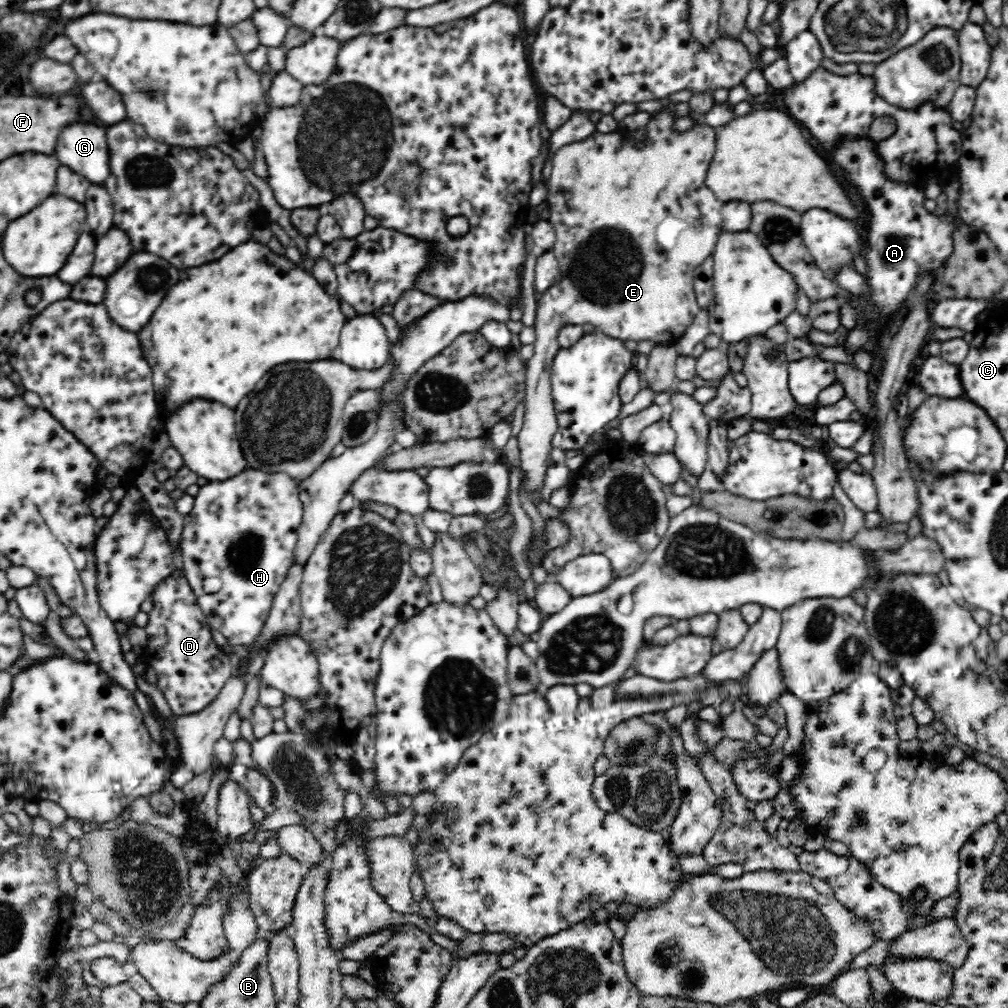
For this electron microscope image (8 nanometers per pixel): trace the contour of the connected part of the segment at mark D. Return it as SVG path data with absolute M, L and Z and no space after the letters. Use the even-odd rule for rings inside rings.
M172 572L156 584L151 596L153 610L148 612L145 626L148 645L144 653L149 666L158 674L158 687L172 713L192 715L208 709L220 691L233 678L234 667L223 648L216 645L209 633L210 626L198 606L195 594L184 572Z

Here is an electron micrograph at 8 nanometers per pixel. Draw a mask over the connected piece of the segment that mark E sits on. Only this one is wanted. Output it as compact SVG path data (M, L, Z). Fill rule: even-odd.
M664 97L662 104L659 110L649 114L650 118L641 131L636 129L633 131L619 131L617 135L599 135L594 133L584 138L584 140L561 146L554 152L554 156L552 156L554 168L552 168L552 174L550 174L550 178L547 180L549 192L546 202L548 203L547 210L550 212L548 221L552 224L556 234L556 242L552 245L551 250L559 262L559 276L554 281L552 291L537 296L538 308L536 310L534 326L536 333L536 340L534 342L535 353L525 364L525 411L522 429L517 436L520 457L519 468L521 468L519 492L527 494L537 504L541 504L541 499L536 498L536 496L540 496L540 492L544 490L546 472L548 472L548 464L550 464L550 458L552 458L552 450L554 450L554 436L558 432L558 419L556 418L556 409L554 408L551 393L551 368L556 353L561 349L557 341L557 334L560 328L566 323L581 325L584 322L590 322L590 324L594 324L596 330L602 331L612 338L622 339L624 341L652 340L658 344L674 345L676 344L676 340L686 332L686 328L694 322L696 314L701 310L695 294L694 270L702 264L702 261L707 256L711 255L715 244L719 240L719 236L723 232L722 218L720 218L722 202L716 198L714 192L706 185L707 173L711 166L714 150L716 150L716 130L706 123L698 123L696 121L688 130L682 132L676 129L674 122L678 118L688 118L688 116L692 116L694 113L688 101L674 101L669 97Z

